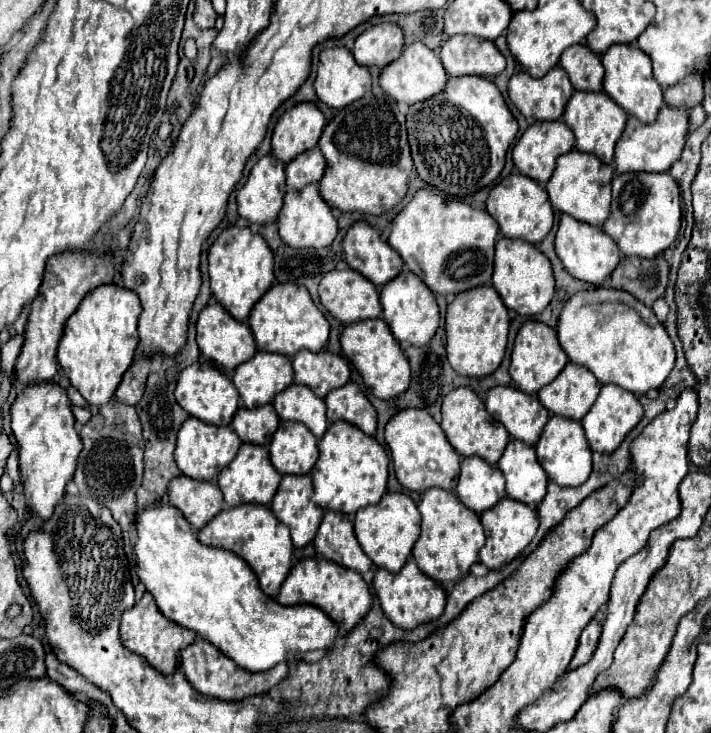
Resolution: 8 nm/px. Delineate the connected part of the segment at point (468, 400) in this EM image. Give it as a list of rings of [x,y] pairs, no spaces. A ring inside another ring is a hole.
[[[456,388],[452,390],[442,404],[442,430],[452,444],[452,448],[460,456],[480,456],[488,464],[496,464],[508,444],[508,432],[504,426],[492,424],[492,416],[488,416],[482,400],[470,388]]]

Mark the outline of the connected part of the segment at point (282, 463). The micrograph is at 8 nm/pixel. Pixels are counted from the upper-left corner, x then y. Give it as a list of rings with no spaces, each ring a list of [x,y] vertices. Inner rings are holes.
[[[282,422],[268,450],[270,462],[280,474],[310,474],[318,460],[318,440],[300,422]]]

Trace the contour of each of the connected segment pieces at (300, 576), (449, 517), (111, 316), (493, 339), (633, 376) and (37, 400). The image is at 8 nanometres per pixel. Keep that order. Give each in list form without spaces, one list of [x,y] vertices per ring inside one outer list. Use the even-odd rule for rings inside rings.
[[[304,558],[292,568],[288,578],[284,580],[280,594],[278,594],[278,602],[284,606],[312,604],[324,610],[328,618],[336,622],[342,630],[350,632],[368,614],[372,606],[372,594],[370,594],[368,584],[362,580],[358,572],[342,568],[340,564],[324,560],[324,558]]]
[[[430,488],[424,492],[418,510],[422,514],[422,534],[414,544],[412,556],[418,568],[432,576],[436,582],[456,582],[470,572],[470,566],[478,562],[478,552],[486,542],[484,528],[476,512],[460,504],[454,492],[442,488]]]
[[[104,284],[90,290],[78,304],[76,312],[68,318],[58,344],[58,362],[72,386],[90,406],[102,406],[110,402],[124,372],[132,364],[138,346],[140,312],[140,298],[132,290],[118,284]]]
[[[480,286],[456,294],[454,302],[448,304],[446,310],[448,362],[462,376],[486,378],[494,374],[494,370],[504,360],[504,352],[508,344],[508,328],[510,328],[508,308],[504,306],[504,302],[500,300],[498,292],[492,286]]]
[[[596,288],[574,294],[560,312],[558,340],[570,362],[586,366],[600,384],[616,384],[636,396],[660,388],[676,360],[664,324],[650,308],[622,290]]]
[[[30,382],[22,386],[12,402],[12,430],[20,448],[20,476],[28,496],[28,510],[48,520],[54,506],[66,494],[66,484],[74,476],[82,440],[74,428],[72,402],[58,382]]]

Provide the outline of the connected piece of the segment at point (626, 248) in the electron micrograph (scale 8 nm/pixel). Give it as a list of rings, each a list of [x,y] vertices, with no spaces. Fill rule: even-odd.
[[[622,172],[612,180],[612,210],[602,230],[616,240],[624,256],[652,258],[662,254],[676,240],[680,220],[680,188],[668,172]]]

